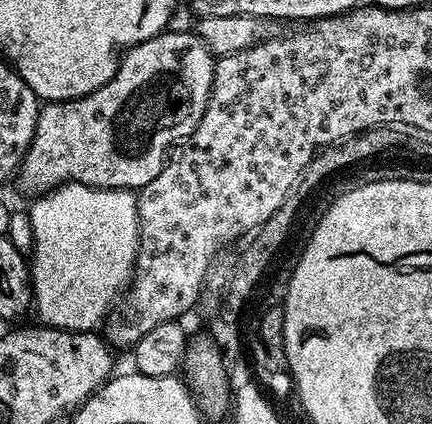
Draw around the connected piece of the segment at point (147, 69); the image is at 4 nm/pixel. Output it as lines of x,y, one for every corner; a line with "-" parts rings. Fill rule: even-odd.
171,32
160,33
145,45
153,60
163,60
171,77
159,77
158,67
147,61
131,61
127,69
120,68
115,77
97,91
75,101
53,101
40,108
35,137
23,162
19,164
17,174
17,181
31,195
42,195
56,185
66,185
68,181
80,181
83,185
92,185
98,189
138,191
145,187
145,183
153,183
153,179
161,175
171,150
176,148
177,143
191,136
197,123
201,123
201,115
205,115
217,60
198,32

